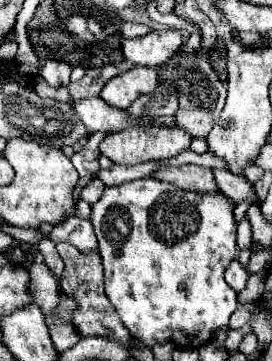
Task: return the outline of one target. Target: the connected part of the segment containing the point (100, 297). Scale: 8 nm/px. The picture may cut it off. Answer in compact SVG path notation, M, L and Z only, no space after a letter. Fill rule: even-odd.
M57 243L57 251L65 263L65 271L61 275L61 289L63 293L71 295L79 307L73 315L73 327L77 329L79 335L103 335L109 339L115 339L123 345L131 341L129 331L123 327L119 315L115 315L115 307L111 307L111 301L107 299L103 291L103 267L101 267L101 257L97 251L91 253L81 253L79 249L71 247L69 243Z

